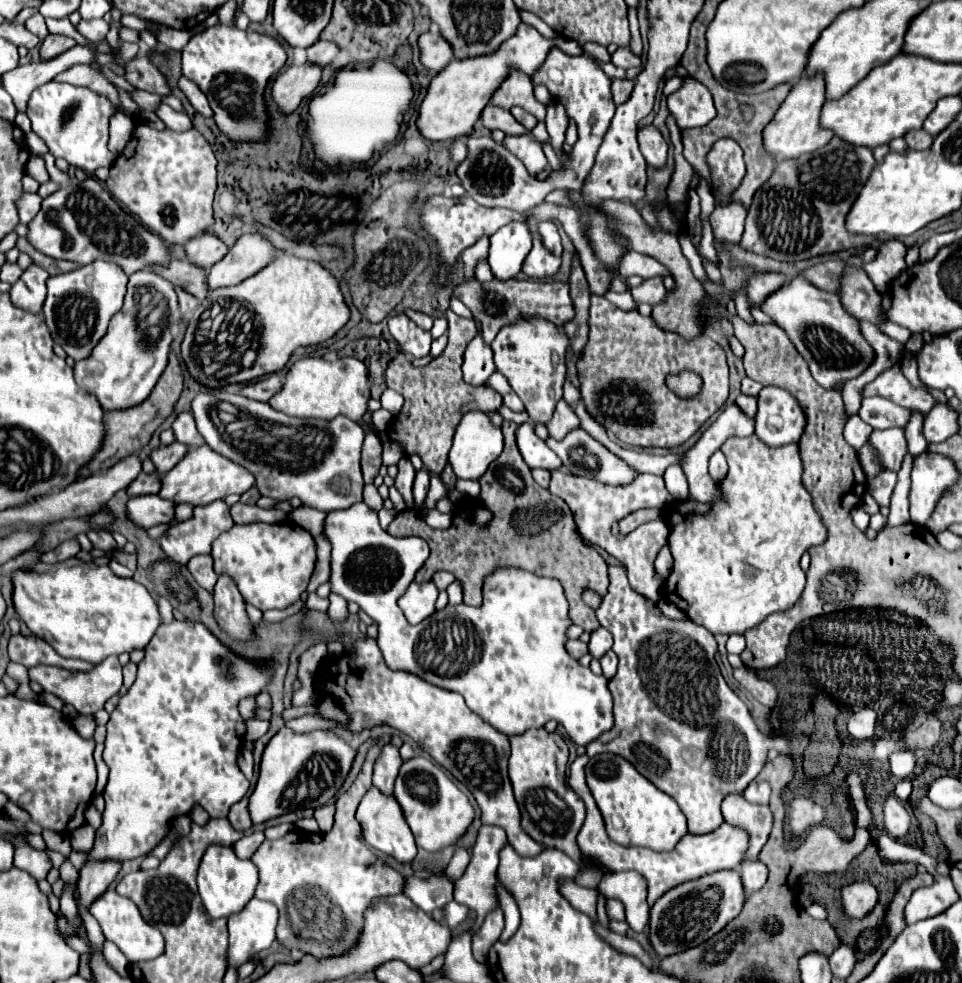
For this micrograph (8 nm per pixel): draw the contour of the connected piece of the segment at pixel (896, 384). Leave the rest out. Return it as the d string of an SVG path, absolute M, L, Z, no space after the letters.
M900 364L892 366L888 372L882 372L874 382L866 384L862 390L862 398L868 398L868 396L882 396L894 404L916 408L924 414L928 414L930 408L936 404L926 390L910 386L910 382L900 372Z

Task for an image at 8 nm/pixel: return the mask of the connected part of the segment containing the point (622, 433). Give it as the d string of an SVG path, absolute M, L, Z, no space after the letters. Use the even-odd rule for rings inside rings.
M592 294L590 304L590 336L582 350L582 356L576 362L578 380L580 380L580 394L588 414L602 424L610 434L614 434L620 442L628 446L662 446L662 448L676 448L684 444L712 414L716 414L724 402L728 400L728 364L724 350L710 340L708 336L698 336L694 340L684 340L674 332L660 330L652 318L644 318L638 310L624 312L604 296ZM670 372L708 372L708 388L694 400L680 400L674 392L670 392L664 384L664 376Z

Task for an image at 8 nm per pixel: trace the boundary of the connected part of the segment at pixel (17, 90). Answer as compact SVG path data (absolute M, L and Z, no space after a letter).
M74 46L68 52L52 58L52 60L36 62L36 64L22 64L22 66L6 72L2 76L2 86L12 96L18 112L26 112L32 90L50 82L56 74L64 72L66 68L70 68L74 64L90 64L94 60L96 58L90 48Z

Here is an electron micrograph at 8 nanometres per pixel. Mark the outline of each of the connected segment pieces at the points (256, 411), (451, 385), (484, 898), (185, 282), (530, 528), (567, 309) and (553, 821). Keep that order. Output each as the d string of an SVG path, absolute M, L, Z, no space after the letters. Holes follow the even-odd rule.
M224 390L198 394L192 402L192 414L198 432L214 452L254 474L254 486L260 496L274 500L298 496L302 506L322 512L344 510L362 500L360 450L364 430L358 422L346 416L336 416L334 420L292 418L266 402L248 400L242 394L228 394Z
M452 310L446 312L446 318L448 318L448 346L446 350L434 358L430 364L422 366L422 368L416 368L414 364L410 364L404 354L396 354L388 368L386 368L386 384L388 388L400 392L404 396L404 408L402 412L396 416L396 420L392 422L390 430L388 430L388 436L392 440L398 440L398 442L404 442L406 444L406 454L414 454L418 452L418 456L422 458L424 466L430 470L430 472L442 472L444 466L448 464L448 452L450 452L450 446L452 446L452 436L456 432L456 424L460 422L460 418L470 412L470 410L482 410L482 412L494 412L500 408L502 404L502 396L498 392L494 392L494 388L488 388L488 384L484 386L476 386L472 388L470 384L464 384L462 380L462 354L468 346L468 342L478 334L478 326L474 320L468 320L468 318L460 318L456 316Z
M482 826L480 832L478 832L478 838L476 838L476 844L474 844L474 856L464 872L462 878L456 880L454 884L454 900L458 904L464 904L472 910L478 912L477 920L475 921L473 927L471 928L472 936L480 928L484 921L484 916L496 908L496 868L498 868L498 862L500 862L500 848L504 848L506 844L506 832L504 828L500 826Z
M170 260L166 266L154 266L152 272L162 276L164 280L172 282L176 288L184 288L186 292L192 292L198 300L204 300L208 290L206 290L206 270L200 270L188 262L180 260Z
M504 420L502 434L504 434L504 450L502 456L494 460L492 468L480 478L480 500L484 506L488 506L494 512L494 520L488 526L488 530L478 528L470 520L470 508L458 506L458 516L454 518L454 524L448 530L434 530L424 524L424 518L400 518L396 516L394 522L388 526L388 532L392 536L420 536L430 546L430 558L424 562L424 566L416 572L416 582L430 580L436 570L448 570L458 580L462 580L464 586L464 604L468 606L480 606L482 604L482 584L484 578L496 568L524 568L532 574L554 578L564 586L564 594L570 604L570 620L584 628L584 632L594 632L600 624L594 616L594 610L582 600L584 590L598 592L602 578L608 578L606 562L602 556L588 548L578 540L576 524L572 518L570 508L564 500L550 496L548 490L540 488L540 528L528 520L532 512L536 512L536 480L532 478L530 468L522 460L518 448L516 448L516 424L512 420ZM528 504L528 512L516 512L516 508L524 508Z
M476 278L470 282L462 282L454 288L454 294L472 310L474 320L480 322L480 336L486 344L490 344L496 338L496 332L504 324L512 324L512 320L520 318L544 318L552 320L552 324L562 326L570 320L574 320L574 304L570 300L568 284L566 282L536 282L536 280L490 280L486 284L480 284Z
M532 728L526 730L524 734L516 734L510 738L512 744L512 754L510 754L510 780L514 786L514 796L522 814L522 828L532 840L546 848L556 848L574 858L574 862L580 866L580 872L576 876L576 882L580 886L598 886L602 872L598 868L592 868L592 864L584 864L582 854L576 846L576 834L584 822L586 816L586 806L568 788L566 782L567 764L569 759L569 749L556 734L556 732L546 732L544 728Z

